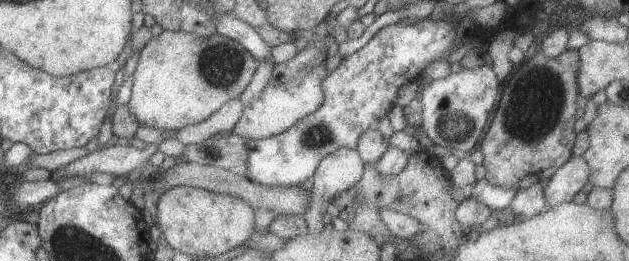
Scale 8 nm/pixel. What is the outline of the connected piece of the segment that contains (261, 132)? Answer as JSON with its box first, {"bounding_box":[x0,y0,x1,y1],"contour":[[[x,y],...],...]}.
{"bounding_box":[231,63,326,139],"contour":[[[320,63],[312,67],[299,81],[285,85],[271,85],[268,82],[258,98],[243,105],[241,116],[231,132],[238,133],[243,139],[265,139],[280,134],[291,124],[312,114],[323,103],[320,83],[326,75],[324,63]]]}

